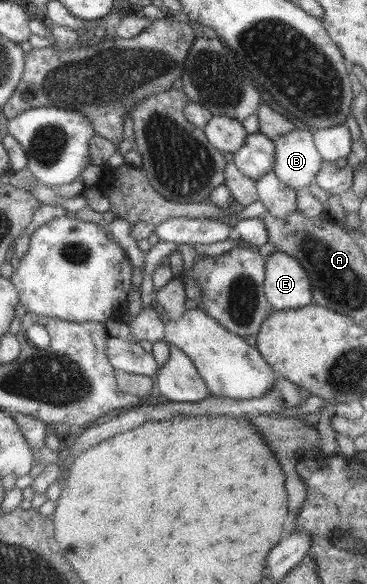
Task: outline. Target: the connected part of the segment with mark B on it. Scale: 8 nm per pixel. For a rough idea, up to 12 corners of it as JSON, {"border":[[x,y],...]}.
{"border":[[313,130],[273,140],[272,171],[294,191],[308,188],[321,167]]}

